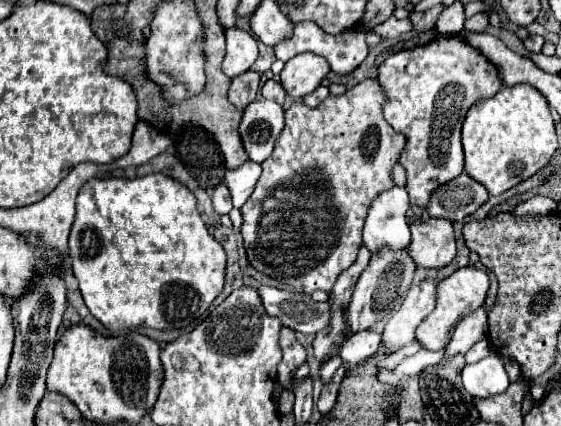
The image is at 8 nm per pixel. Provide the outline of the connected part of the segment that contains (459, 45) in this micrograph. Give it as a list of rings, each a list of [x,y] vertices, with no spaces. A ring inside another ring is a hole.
[[[439,38],[413,50],[403,50],[389,56],[379,66],[379,82],[387,102],[383,106],[385,120],[391,128],[405,136],[405,148],[399,154],[399,164],[407,172],[405,190],[411,206],[427,214],[431,194],[463,172],[461,126],[467,110],[477,100],[493,98],[503,86],[495,66],[477,50],[459,38]]]

